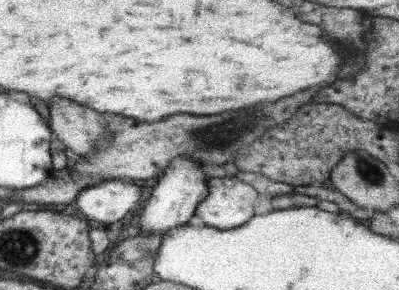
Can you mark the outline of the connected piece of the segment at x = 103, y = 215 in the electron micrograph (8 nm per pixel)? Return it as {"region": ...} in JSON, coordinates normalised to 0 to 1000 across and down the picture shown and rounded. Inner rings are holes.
{"region":[[[263,617],[198,655],[183,707],[228,762],[283,769],[306,755],[348,679],[353,662],[328,624]]]}

